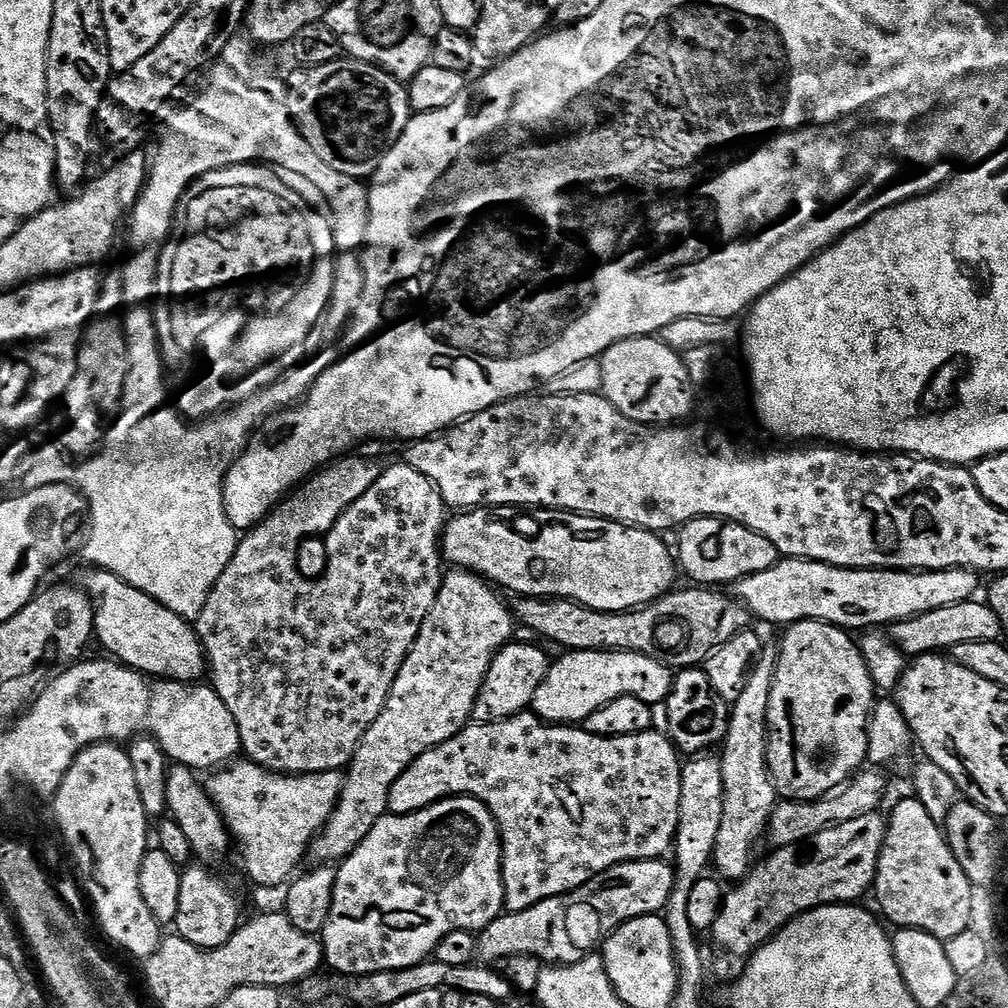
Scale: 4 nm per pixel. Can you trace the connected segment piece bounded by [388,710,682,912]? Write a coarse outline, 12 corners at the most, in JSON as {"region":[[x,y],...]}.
{"region":[[531,710],[390,786],[488,807],[507,911],[673,851],[682,756]]}

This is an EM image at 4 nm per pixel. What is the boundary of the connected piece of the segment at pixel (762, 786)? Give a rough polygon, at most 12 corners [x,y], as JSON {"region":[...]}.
{"region":[[775,647],[730,706],[712,859],[739,882],[778,803],[768,768]]}

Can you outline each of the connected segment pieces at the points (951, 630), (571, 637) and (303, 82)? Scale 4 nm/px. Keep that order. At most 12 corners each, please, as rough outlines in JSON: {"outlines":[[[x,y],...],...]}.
{"outlines":[[[973,598],[898,620],[894,643],[912,658],[1000,640],[998,614]],[[688,586],[631,612],[526,596],[514,612],[564,650],[695,668],[749,627],[744,601]],[[377,64],[286,79],[314,154],[370,178],[414,113]]]}

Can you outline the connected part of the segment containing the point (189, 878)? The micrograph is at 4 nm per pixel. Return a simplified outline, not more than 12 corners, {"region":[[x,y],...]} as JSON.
{"region":[[208,866],[180,873],[175,935],[225,944],[240,900]]}

